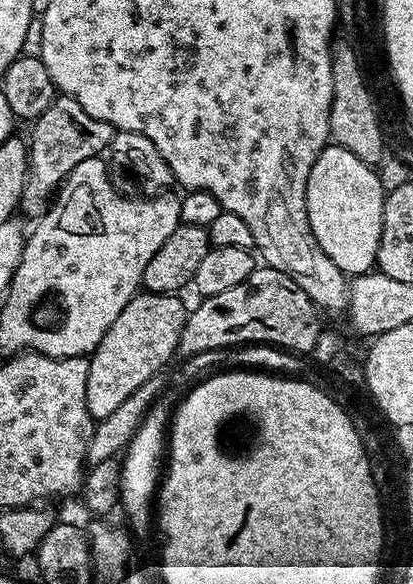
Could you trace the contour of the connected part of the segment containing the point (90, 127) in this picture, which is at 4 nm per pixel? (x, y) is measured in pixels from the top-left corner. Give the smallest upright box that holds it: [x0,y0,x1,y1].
[17,93,116,221]

